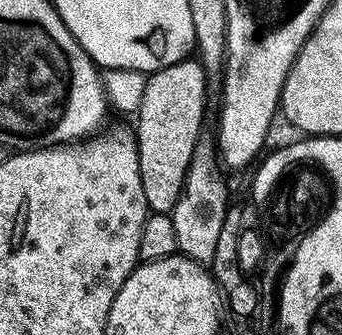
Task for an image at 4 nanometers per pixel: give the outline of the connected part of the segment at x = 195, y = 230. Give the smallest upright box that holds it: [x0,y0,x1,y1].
[169,135,226,266]

